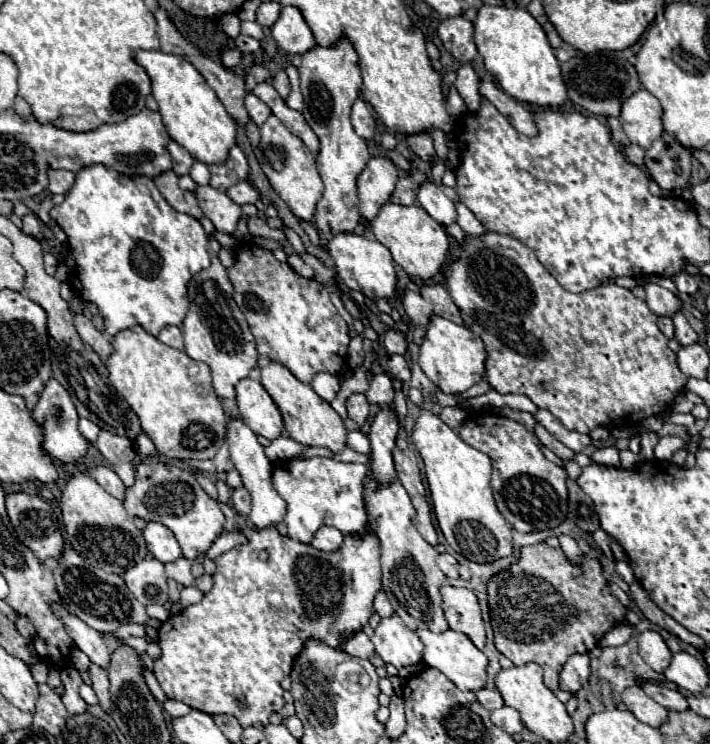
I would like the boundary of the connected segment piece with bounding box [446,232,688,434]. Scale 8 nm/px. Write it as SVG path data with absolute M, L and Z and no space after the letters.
M486 232L480 236L466 236L460 242L460 256L450 268L450 276L446 278L448 294L452 296L454 304L460 308L464 326L474 332L476 336L482 338L488 358L486 358L486 382L500 394L524 394L528 396L538 408L550 410L568 430L576 430L580 434L588 434L596 426L638 426L644 418L648 416L658 416L670 408L670 402L684 390L686 376L678 370L676 366L676 354L668 348L668 338L660 332L656 320L658 316L648 308L648 304L640 298L636 298L630 290L620 288L616 284L604 284L600 288L582 292L582 294L572 294L564 290L556 278L538 262L534 250L530 250L524 242L520 242L514 236L508 234L498 234L498 232Z

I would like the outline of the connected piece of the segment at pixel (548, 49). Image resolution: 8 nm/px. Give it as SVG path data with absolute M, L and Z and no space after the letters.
M482 6L474 20L474 42L488 72L494 74L502 90L512 98L538 106L562 106L566 102L560 64L542 26L526 8L510 10L504 6Z

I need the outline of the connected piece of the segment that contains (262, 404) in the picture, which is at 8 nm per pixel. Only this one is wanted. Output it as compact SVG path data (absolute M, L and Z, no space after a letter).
M242 378L236 384L236 400L240 418L254 434L260 434L268 440L274 440L282 434L284 424L278 406L256 378Z

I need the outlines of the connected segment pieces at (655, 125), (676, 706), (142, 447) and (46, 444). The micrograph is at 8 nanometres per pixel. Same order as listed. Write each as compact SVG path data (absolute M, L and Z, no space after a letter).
M640 88L622 104L620 122L632 144L648 148L664 132L660 116L662 106L658 98Z
M638 680L638 686L658 704L662 704L668 710L688 710L688 702L680 692L668 690L668 688L660 688L658 684L650 682L650 680Z
M146 434L138 436L138 438L136 438L136 444L138 444L138 450L140 450L142 456L148 458L148 456L154 456L154 454L156 454L156 448L154 448L152 440L150 440Z
M50 378L48 384L44 386L36 408L32 410L32 420L42 428L42 434L44 434L42 450L54 462L58 462L60 466L66 466L66 464L76 464L86 456L90 442L78 430L78 412L74 408L74 402L72 402L70 394L54 378Z

